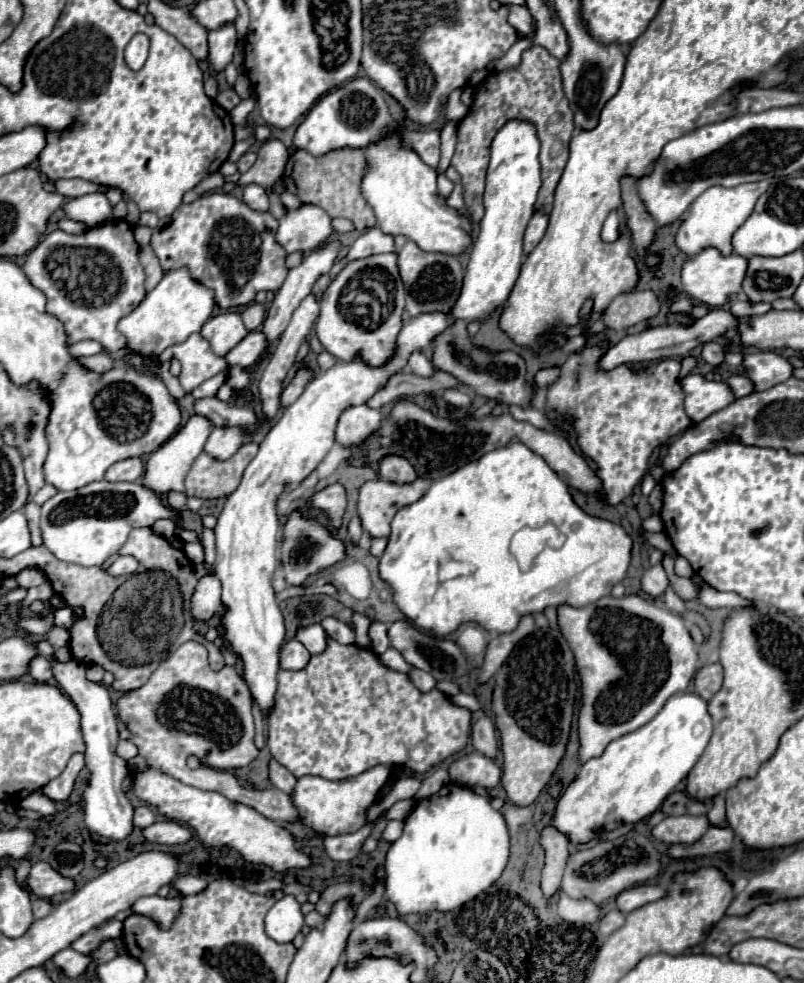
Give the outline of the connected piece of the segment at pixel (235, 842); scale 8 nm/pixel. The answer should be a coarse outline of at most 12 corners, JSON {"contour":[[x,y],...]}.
{"contour":[[148,769],[134,793],[274,873],[312,867],[288,829]]}

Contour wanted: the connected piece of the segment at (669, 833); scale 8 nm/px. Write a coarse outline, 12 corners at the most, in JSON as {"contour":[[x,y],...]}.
{"contour":[[706,815],[666,817],[654,839],[694,845],[710,829]]}

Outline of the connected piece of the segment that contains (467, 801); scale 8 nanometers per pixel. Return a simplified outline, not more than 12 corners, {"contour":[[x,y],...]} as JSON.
{"contour":[[448,783],[384,863],[400,915],[462,909],[502,875],[502,813]]}

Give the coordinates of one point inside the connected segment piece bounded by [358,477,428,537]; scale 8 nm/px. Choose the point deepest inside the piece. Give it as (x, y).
(379, 500)

